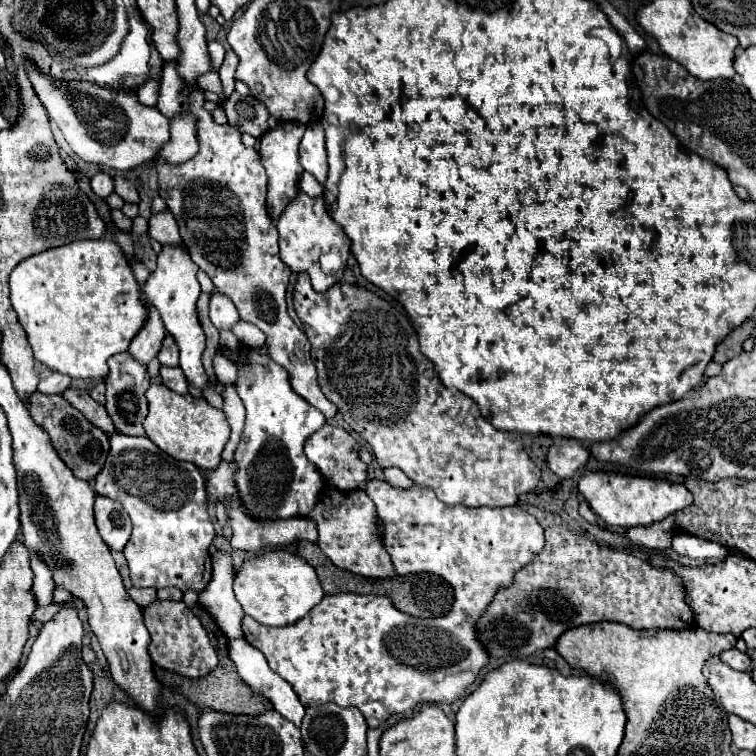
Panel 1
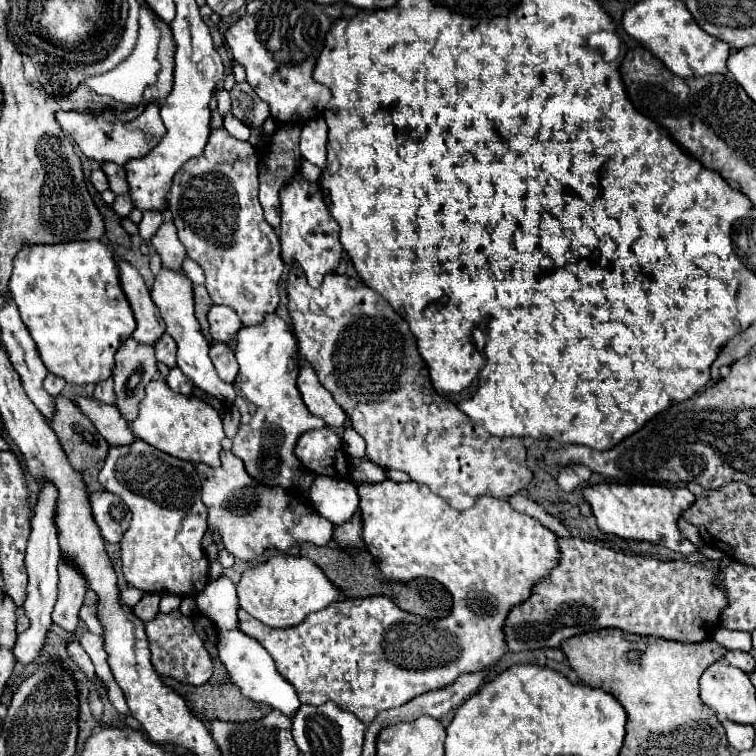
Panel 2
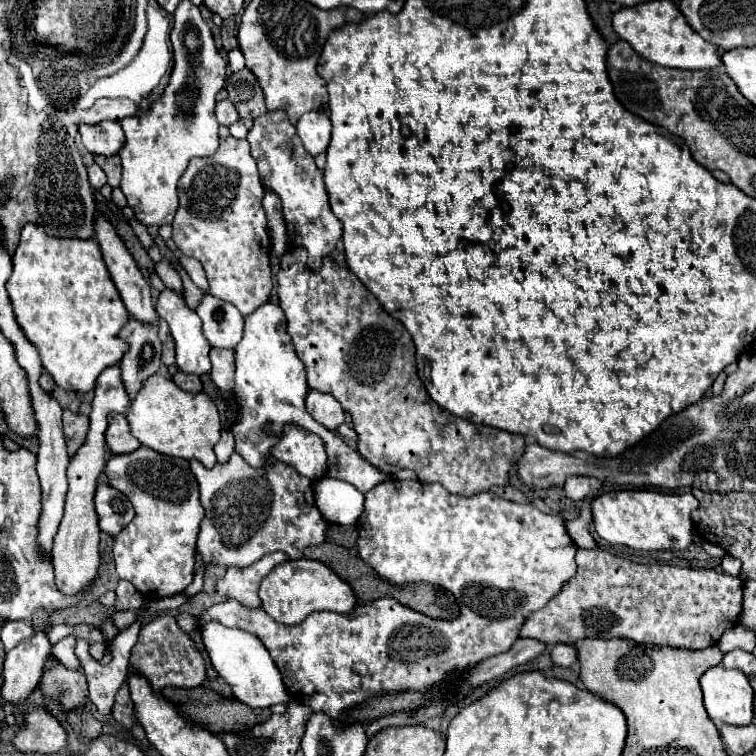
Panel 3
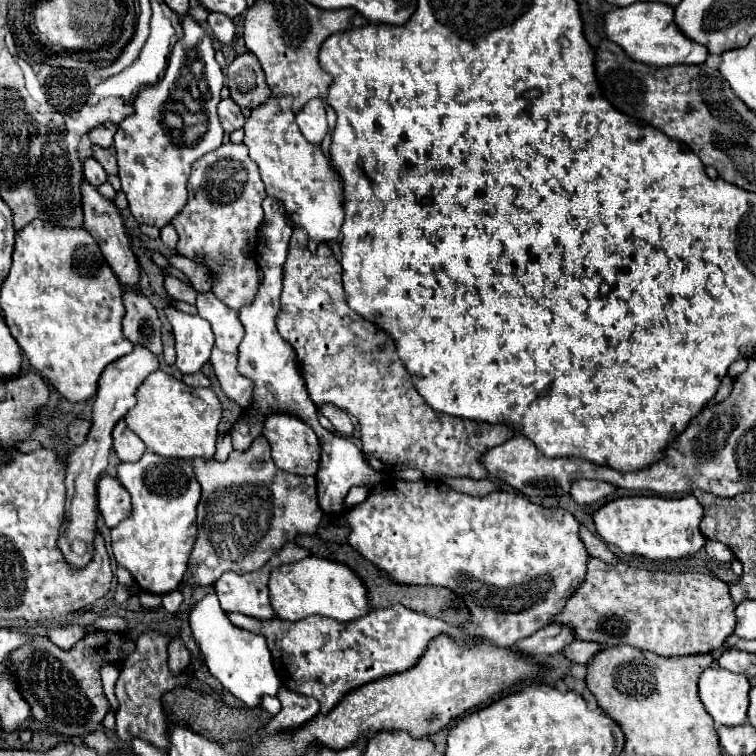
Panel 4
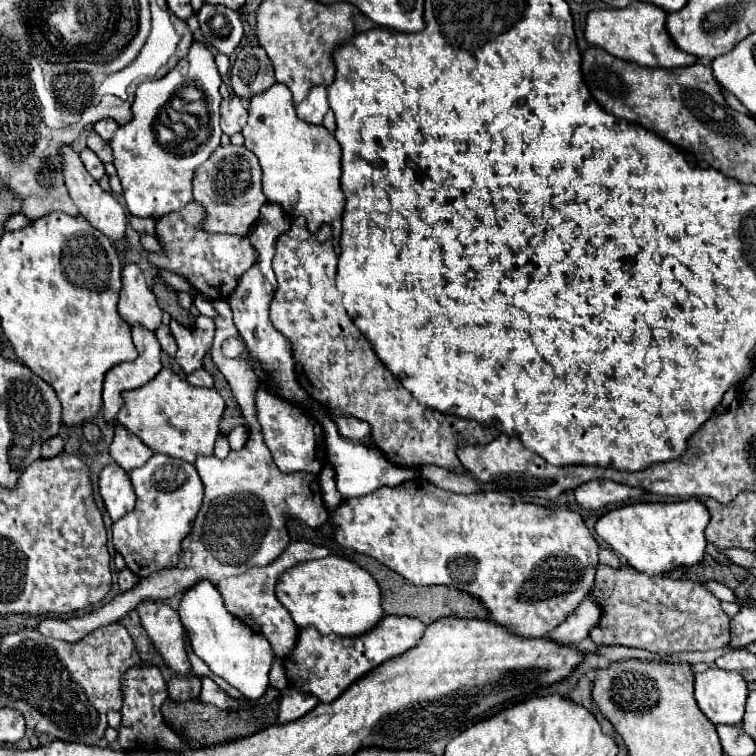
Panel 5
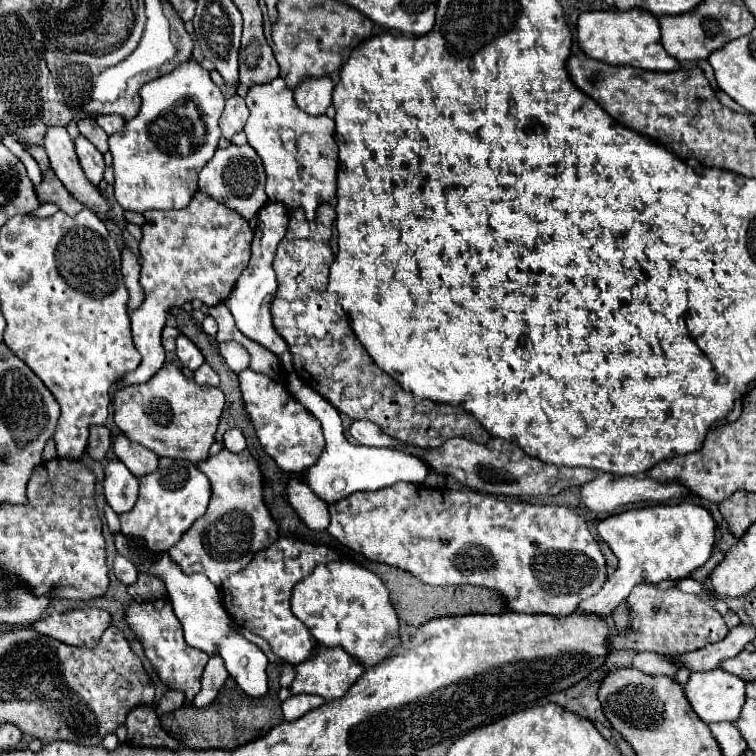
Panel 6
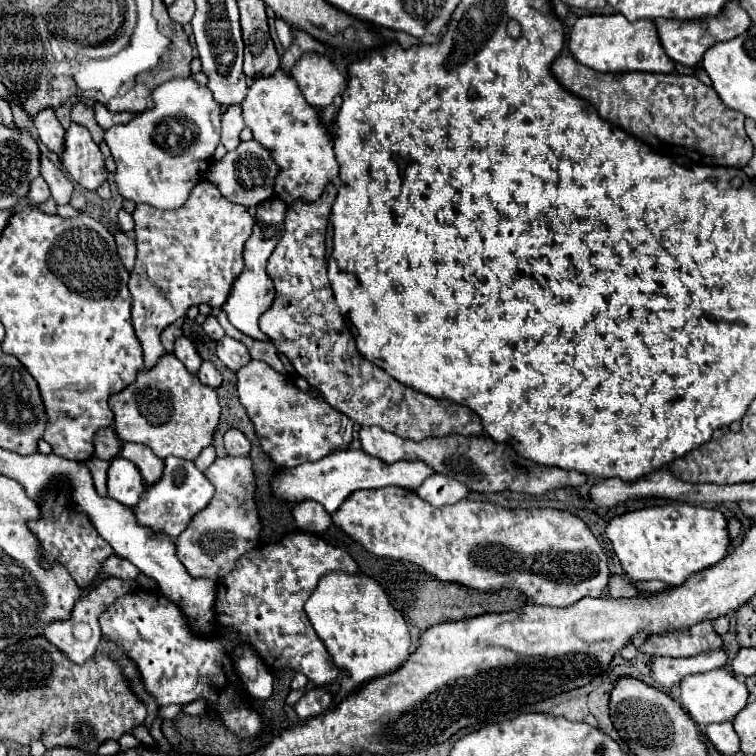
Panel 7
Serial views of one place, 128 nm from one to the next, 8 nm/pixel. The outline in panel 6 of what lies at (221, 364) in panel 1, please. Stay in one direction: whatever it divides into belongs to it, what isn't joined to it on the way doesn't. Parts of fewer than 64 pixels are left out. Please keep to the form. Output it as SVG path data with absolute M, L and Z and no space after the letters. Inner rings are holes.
M248 450L240 454L220 452L216 456L208 456L196 466L210 480L210 504L206 514L192 524L192 528L180 538L168 556L182 568L184 574L202 572L216 586L220 586L230 574L246 568L256 552L274 544L278 540L278 528L264 502L262 470ZM290 474L288 480L288 501L296 511L305 525L315 531L323 531L330 524L330 514L328 514L328 504L304 484L304 480L296 474ZM140 572L138 574L138 580L128 586L128 594L136 602L146 602L146 600L164 598L166 596L166 588L164 588L164 582L158 580L156 576L146 574L146 572ZM80 608L70 612L54 612L40 618L32 628L44 636L70 646L96 646L102 632L110 626L110 612L102 608Z

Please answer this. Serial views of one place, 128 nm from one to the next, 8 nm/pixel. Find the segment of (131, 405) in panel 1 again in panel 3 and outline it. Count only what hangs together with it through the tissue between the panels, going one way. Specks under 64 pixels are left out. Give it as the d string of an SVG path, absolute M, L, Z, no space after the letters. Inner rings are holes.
M130 318L118 336L130 346L120 362L120 378L130 398L134 398L140 392L142 382L160 368L162 344L158 338L158 326L140 324Z

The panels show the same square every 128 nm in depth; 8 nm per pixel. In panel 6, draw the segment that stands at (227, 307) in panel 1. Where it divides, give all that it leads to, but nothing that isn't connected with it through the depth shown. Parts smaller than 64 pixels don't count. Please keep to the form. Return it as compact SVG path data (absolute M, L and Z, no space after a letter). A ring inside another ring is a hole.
M222 342L220 344L220 354L226 360L226 364L230 366L230 370L234 370L236 374L242 372L244 368L248 368L250 356L238 342Z

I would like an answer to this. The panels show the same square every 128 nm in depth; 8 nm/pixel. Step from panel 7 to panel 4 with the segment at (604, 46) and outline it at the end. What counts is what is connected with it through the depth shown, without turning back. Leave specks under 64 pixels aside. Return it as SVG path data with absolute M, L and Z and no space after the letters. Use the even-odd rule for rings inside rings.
M630 4L628 8L616 8L604 18L606 36L620 44L624 52L648 66L672 66L672 64L704 64L708 50L702 44L694 44L676 28L674 8L666 4Z

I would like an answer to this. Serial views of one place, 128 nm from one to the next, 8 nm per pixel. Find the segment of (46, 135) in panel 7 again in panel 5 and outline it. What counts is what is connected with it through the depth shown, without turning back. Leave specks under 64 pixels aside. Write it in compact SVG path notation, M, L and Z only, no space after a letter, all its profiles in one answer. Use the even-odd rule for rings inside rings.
M64 146L62 148L62 156L64 156L64 178L66 178L66 188L70 192L70 198L72 202L78 206L80 214L98 230L98 232L104 232L112 244L120 244L122 238L124 238L124 230L126 230L126 214L124 214L124 208L118 204L118 200L114 196L110 196L104 188L100 188L100 184L96 180L92 180L92 176L88 176L80 156L72 150L72 146Z

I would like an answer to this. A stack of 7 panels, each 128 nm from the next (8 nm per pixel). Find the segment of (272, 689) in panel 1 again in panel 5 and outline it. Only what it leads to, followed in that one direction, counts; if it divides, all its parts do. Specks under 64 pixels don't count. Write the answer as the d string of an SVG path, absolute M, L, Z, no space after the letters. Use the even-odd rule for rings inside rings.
M202 580L194 588L188 588L184 592L178 612L182 626L190 634L192 650L208 664L212 674L226 680L246 698L260 698L266 692L266 688L270 686L268 674L276 658L272 646L268 644L268 640L264 640L264 636L256 634L248 624L244 624L224 608L222 596L208 580Z

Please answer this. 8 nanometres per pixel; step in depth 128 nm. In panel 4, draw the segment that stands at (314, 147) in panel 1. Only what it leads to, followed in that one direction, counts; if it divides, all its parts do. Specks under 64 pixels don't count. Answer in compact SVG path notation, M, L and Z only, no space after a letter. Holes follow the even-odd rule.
M314 98L310 100L302 112L296 114L296 122L300 126L300 132L304 138L312 144L320 144L324 136L328 134L328 124L326 124L326 110L324 110L324 100Z

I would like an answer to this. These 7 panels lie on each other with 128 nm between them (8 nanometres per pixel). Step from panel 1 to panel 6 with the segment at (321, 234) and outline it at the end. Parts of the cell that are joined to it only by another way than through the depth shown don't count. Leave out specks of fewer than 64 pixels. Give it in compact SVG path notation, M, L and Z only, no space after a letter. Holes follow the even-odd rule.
M276 78L264 86L254 86L246 94L246 104L250 108L250 118L246 122L248 144L262 158L264 170L268 174L266 180L266 196L270 202L282 202L288 210L302 208L306 218L312 222L316 218L316 208L326 202L336 200L336 174L338 174L338 144L334 140L334 120L328 116L308 116L302 112L296 102L292 90L284 84L284 80Z

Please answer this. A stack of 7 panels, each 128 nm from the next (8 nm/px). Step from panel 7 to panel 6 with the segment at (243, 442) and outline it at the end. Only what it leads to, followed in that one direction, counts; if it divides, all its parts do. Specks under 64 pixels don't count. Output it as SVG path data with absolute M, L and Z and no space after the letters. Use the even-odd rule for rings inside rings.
M232 428L224 434L224 446L230 450L230 452L242 452L246 448L246 440L242 436L242 432L238 428Z

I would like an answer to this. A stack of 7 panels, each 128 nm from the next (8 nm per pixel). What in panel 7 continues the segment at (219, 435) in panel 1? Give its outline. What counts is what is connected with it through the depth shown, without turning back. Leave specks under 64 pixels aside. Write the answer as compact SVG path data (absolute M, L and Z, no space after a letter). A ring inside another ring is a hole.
M164 354L152 370L138 372L134 384L112 394L110 408L116 416L118 438L122 442L144 444L162 460L166 456L196 460L198 454L212 444L212 434L220 420L216 390L200 384L172 354Z

